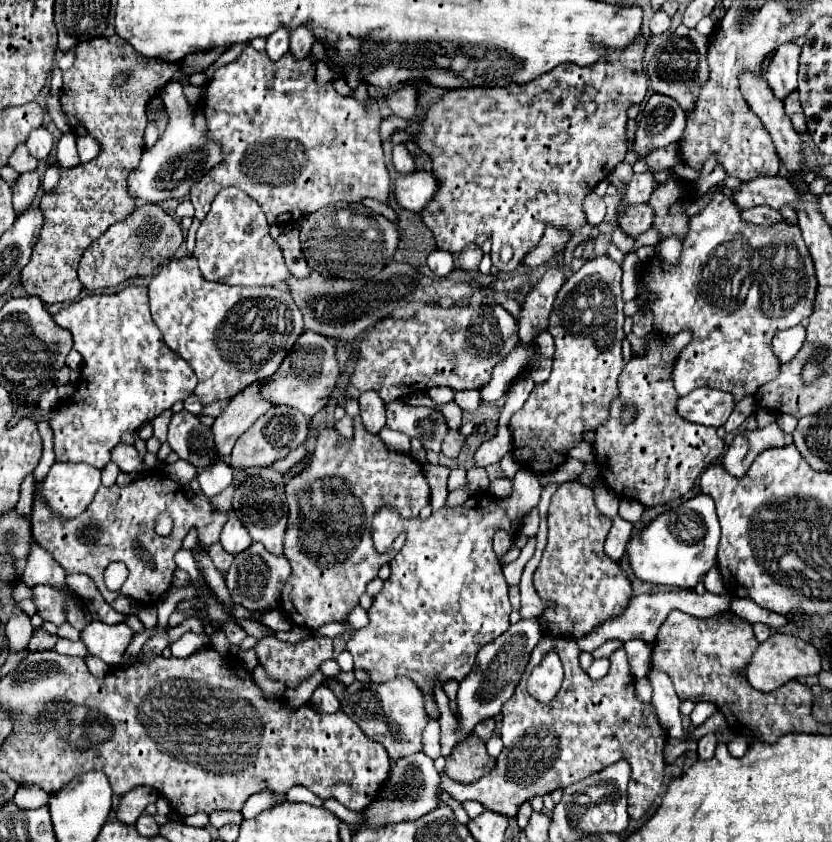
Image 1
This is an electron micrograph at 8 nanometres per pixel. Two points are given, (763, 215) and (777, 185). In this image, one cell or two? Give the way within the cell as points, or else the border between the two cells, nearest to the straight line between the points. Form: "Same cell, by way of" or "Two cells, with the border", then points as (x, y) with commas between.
Two cells, with the border (740, 210), (750, 209), (751, 207), (759, 205), (769, 206), (771, 207), (771, 209), (779, 210)

